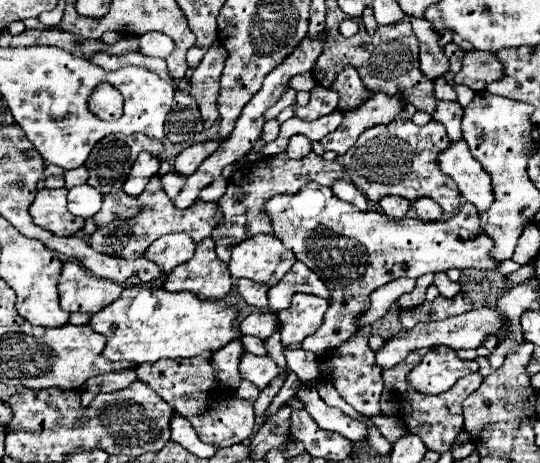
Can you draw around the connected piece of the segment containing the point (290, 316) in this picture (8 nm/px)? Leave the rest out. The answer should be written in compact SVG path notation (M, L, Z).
M296 293L292 297L292 305L284 311L278 311L280 317L280 333L282 345L302 343L304 337L316 333L324 323L324 313L328 309L328 301L316 295Z

